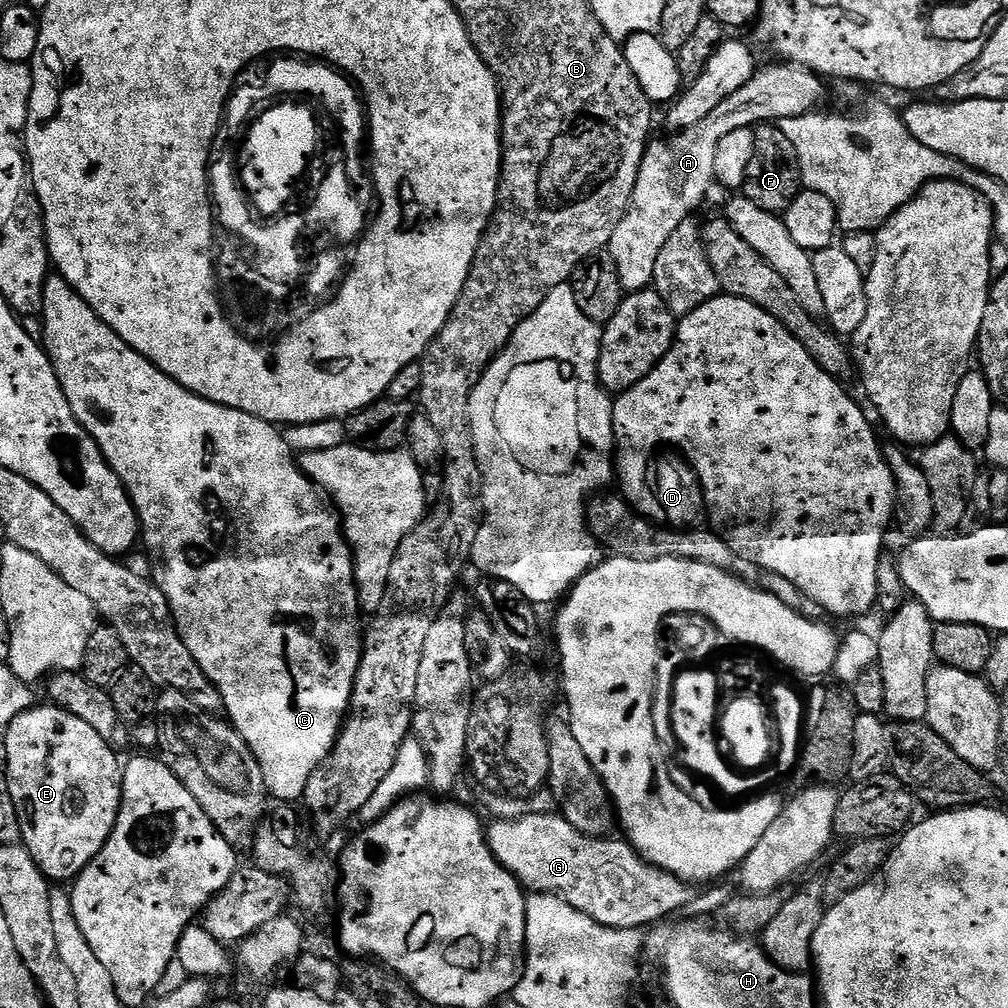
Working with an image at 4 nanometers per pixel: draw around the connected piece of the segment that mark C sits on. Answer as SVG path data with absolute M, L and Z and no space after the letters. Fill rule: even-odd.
M57 279L55 283L56 289L52 289L52 286L44 289L42 317L44 316L45 324L42 344L52 359L56 375L63 381L64 393L77 422L88 431L92 441L100 448L105 463L112 468L112 473L120 480L136 509L142 544L145 544L143 547L152 561L151 581L162 590L176 620L178 634L182 642L186 642L186 650L190 650L194 662L202 666L202 674L206 674L206 678L210 678L210 682L218 690L223 711L228 711L228 723L248 743L258 766L262 766L262 778L269 793L275 799L277 796L280 800L299 801L306 790L306 782L310 782L314 770L332 753L332 748L340 737L340 729L352 706L352 691L360 669L362 613L356 593L352 550L335 517L332 518L324 509L324 504L320 501L322 496L316 485L300 471L294 461L294 453L286 446L283 431L272 420L254 418L254 414L239 412L187 392L181 384L162 374L162 370L153 366L146 357L122 342L122 338L118 338L118 334L114 334L114 330L110 330L110 326L106 326L106 322L102 322L102 318L98 318L94 310L90 310L88 303L65 280Z

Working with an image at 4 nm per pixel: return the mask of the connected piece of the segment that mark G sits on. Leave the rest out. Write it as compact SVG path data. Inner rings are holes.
M536 812L515 820L496 818L491 822L493 824L489 823L486 828L490 850L498 858L500 865L514 874L521 886L532 894L558 894L566 903L574 906L574 910L582 910L582 914L594 918L594 922L602 926L647 929L675 917L682 906L686 906L686 902L694 899L693 885L649 864L636 853L627 839L587 836L574 830L574 826L570 826L570 822L566 822L563 816L547 812Z

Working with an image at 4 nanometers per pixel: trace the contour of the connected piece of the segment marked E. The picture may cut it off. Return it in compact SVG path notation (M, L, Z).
M51 702L18 714L18 718L3 729L2 742L6 746L8 789L18 814L20 839L24 847L49 881L75 881L110 838L120 813L122 760L116 757L119 756L117 749L109 746L94 726L82 722L82 718L74 718L74 714Z

